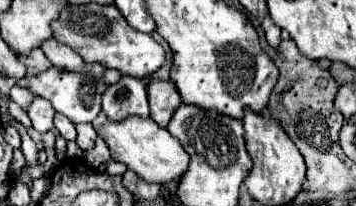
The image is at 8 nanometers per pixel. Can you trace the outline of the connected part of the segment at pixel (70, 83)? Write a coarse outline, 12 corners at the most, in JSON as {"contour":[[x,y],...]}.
{"contour":[[49,67],[17,84],[57,113],[87,123],[101,111],[107,67]]}

